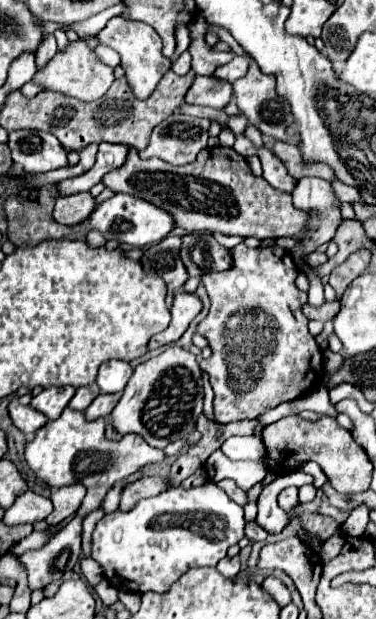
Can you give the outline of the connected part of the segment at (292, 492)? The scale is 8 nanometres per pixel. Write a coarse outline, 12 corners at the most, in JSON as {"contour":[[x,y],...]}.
{"contour":[[286,487],[278,505],[290,511],[298,503],[298,487]]}

